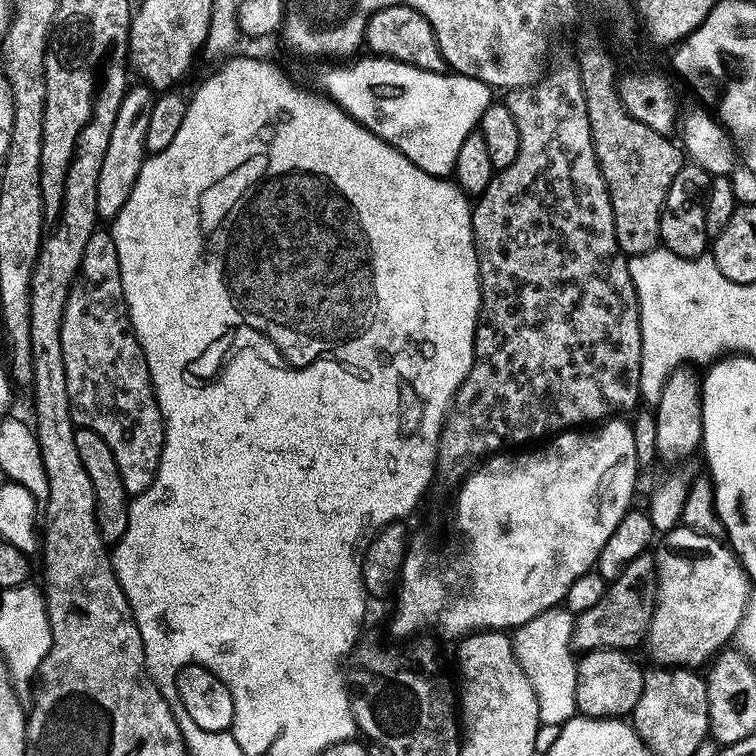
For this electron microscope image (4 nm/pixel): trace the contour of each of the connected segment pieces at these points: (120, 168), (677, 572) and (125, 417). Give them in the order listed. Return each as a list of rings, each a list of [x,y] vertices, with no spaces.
[[[129,87],[122,106],[118,110],[118,118],[114,118],[110,146],[106,150],[106,158],[102,162],[102,174],[98,174],[98,217],[101,221],[112,222],[122,214],[126,202],[130,202],[130,194],[134,194],[138,174],[146,159],[147,134],[149,133],[151,112],[155,108],[156,100],[151,87],[140,87],[144,88]]]
[[[679,526],[667,533],[664,544],[664,553],[658,556],[659,565],[659,588],[657,590],[656,613],[653,616],[653,624],[650,635],[650,646],[652,644],[652,652],[657,656],[659,663],[664,666],[675,666],[678,668],[699,669],[699,664],[707,665],[709,662],[715,661],[721,652],[725,651],[735,641],[736,631],[742,625],[743,616],[746,614],[748,599],[750,595],[750,581],[748,573],[744,570],[744,565],[740,563],[739,556],[732,551],[731,547],[723,539],[716,539],[712,536],[704,535],[696,532],[692,528]]]
[[[98,230],[90,238],[90,246],[86,246],[86,254],[82,258],[78,278],[70,290],[70,298],[66,302],[66,314],[62,318],[62,358],[66,358],[66,390],[70,390],[70,410],[77,429],[94,430],[94,434],[101,436],[106,441],[106,446],[110,446],[110,451],[114,454],[114,462],[118,462],[118,474],[121,475],[122,486],[128,491],[129,497],[135,498],[146,494],[146,490],[150,490],[150,486],[154,486],[154,482],[158,478],[158,466],[162,462],[164,415],[158,406],[158,398],[152,385],[152,375],[150,374],[150,366],[146,362],[146,354],[138,342],[136,331],[132,329],[132,319],[128,316],[128,303],[122,286],[122,266],[118,262],[118,250],[114,238],[107,231]]]

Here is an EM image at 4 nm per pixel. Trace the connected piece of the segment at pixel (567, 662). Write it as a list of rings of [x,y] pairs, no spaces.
[[[567,607],[551,608],[515,631],[513,642],[528,677],[536,683],[540,721],[545,726],[563,727],[577,715],[579,661],[574,649],[576,618]]]

